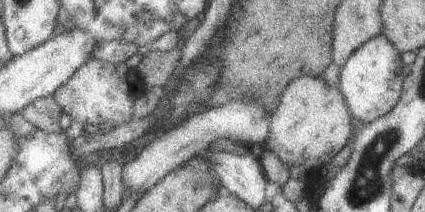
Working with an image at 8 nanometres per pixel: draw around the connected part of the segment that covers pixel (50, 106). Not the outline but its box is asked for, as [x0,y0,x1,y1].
[23,96,64,133]

